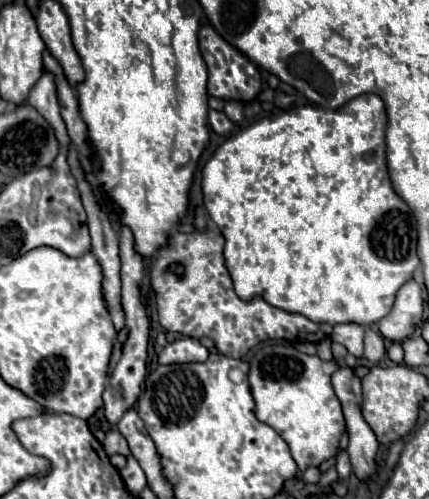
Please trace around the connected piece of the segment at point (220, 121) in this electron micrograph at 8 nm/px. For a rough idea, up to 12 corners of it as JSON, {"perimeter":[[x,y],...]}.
{"perimeter":[[210,109],[208,121],[216,133],[228,135],[232,123],[222,111]]}

